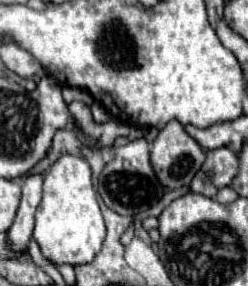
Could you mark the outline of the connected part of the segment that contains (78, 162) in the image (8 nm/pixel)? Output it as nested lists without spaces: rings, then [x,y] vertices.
[[[62,156],[44,176],[42,202],[36,210],[36,226],[32,238],[52,264],[88,264],[100,252],[106,236],[104,218],[90,180],[90,166],[80,156]]]

